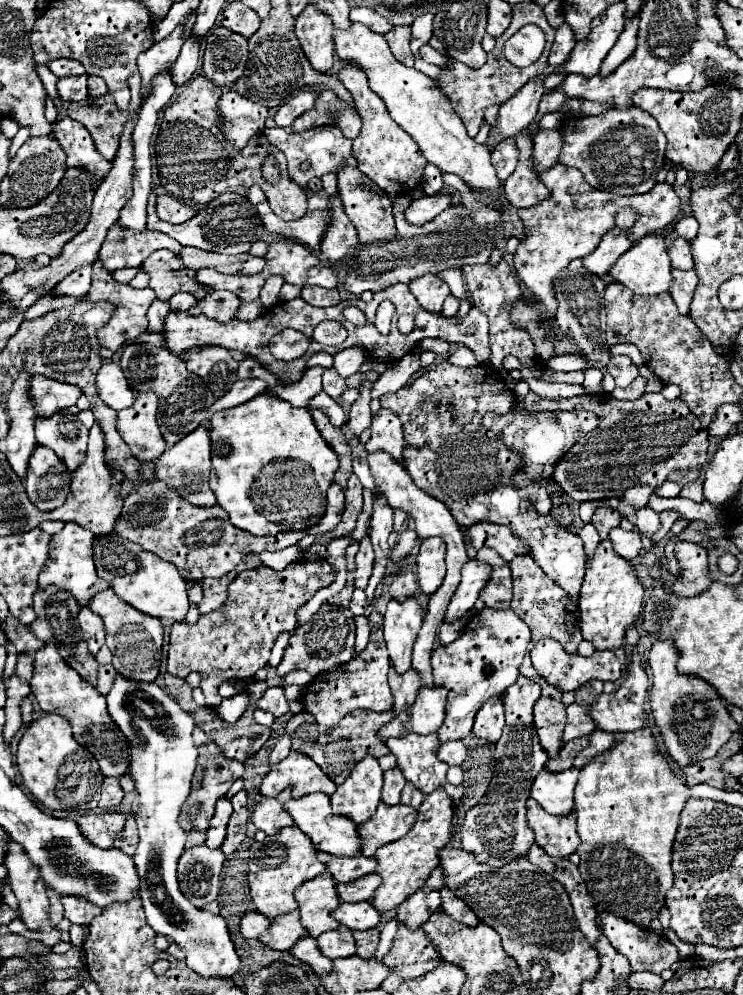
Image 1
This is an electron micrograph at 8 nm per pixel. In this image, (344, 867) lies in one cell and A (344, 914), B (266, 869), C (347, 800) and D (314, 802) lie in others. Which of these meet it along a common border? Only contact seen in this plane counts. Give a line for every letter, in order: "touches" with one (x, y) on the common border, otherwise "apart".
A: apart
B: touches (321, 861)
C: apart
D: touches (338, 854)

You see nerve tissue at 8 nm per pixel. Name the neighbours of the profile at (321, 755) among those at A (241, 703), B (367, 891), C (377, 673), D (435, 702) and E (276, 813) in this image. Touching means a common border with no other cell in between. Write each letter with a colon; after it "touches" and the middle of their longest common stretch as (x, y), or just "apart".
A: apart
B: apart
C: touches (344, 716)
D: touches (382, 726)
E: apart

